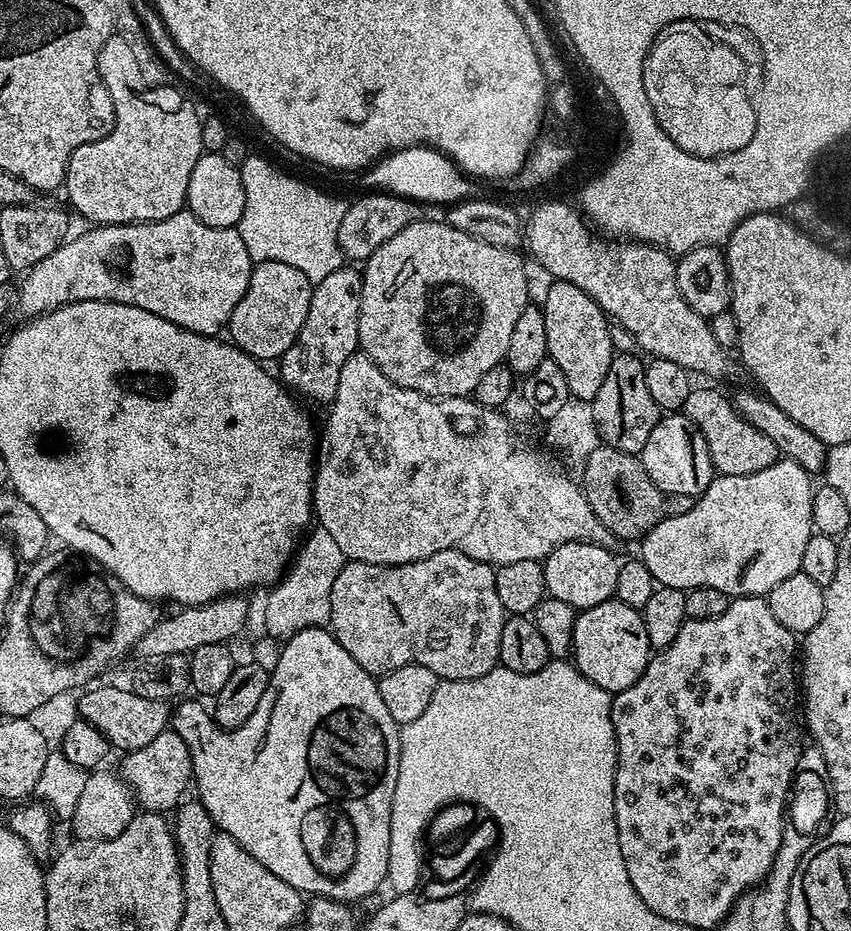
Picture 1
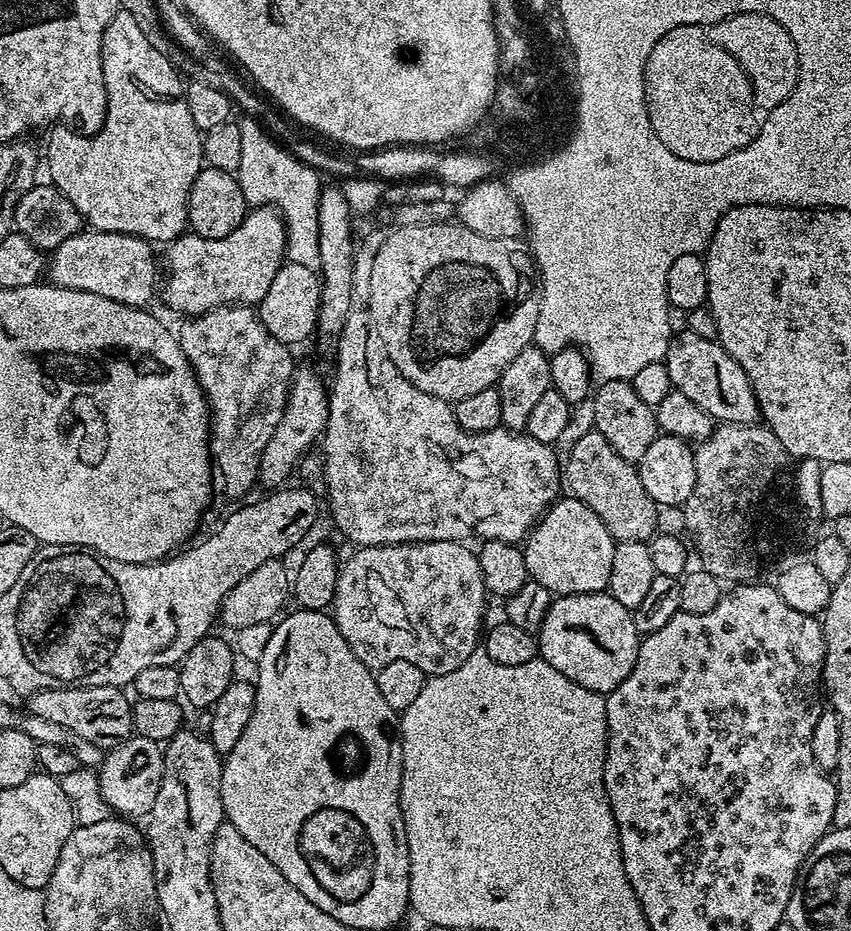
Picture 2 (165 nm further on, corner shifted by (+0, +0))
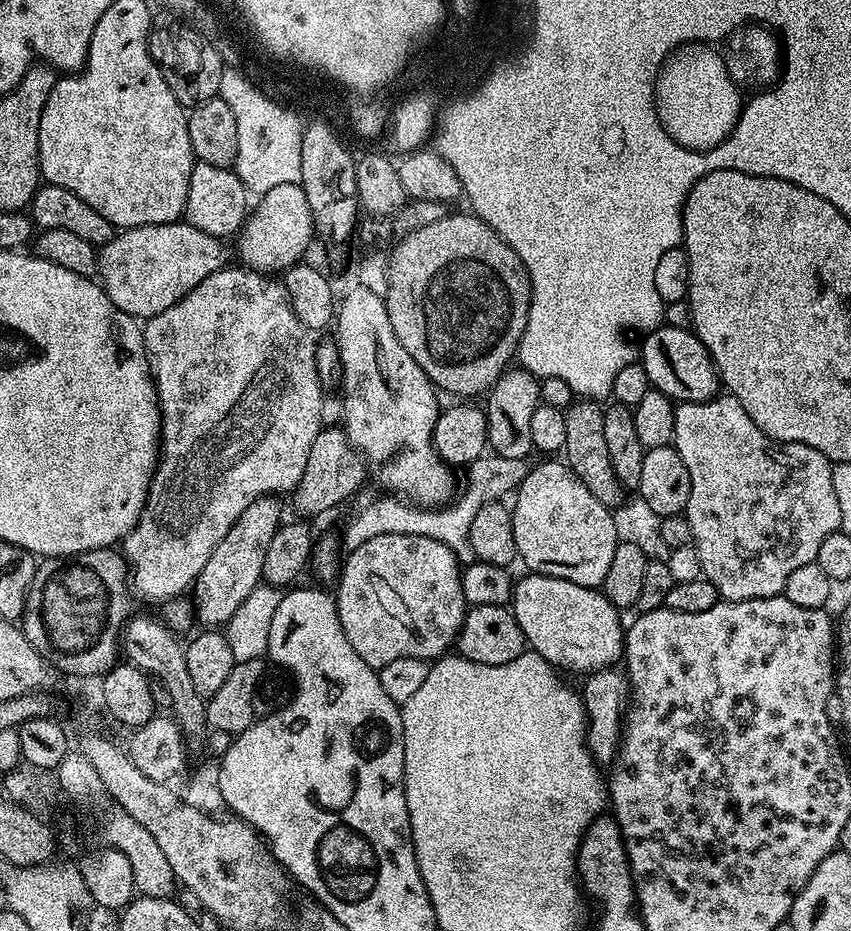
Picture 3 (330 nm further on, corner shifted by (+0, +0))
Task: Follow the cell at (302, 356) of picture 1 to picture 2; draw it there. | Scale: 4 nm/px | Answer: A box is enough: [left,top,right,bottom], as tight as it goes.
[258,367,330,490]

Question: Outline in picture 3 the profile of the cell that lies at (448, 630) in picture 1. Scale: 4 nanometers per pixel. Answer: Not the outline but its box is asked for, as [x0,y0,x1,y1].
[334,534,466,670]

